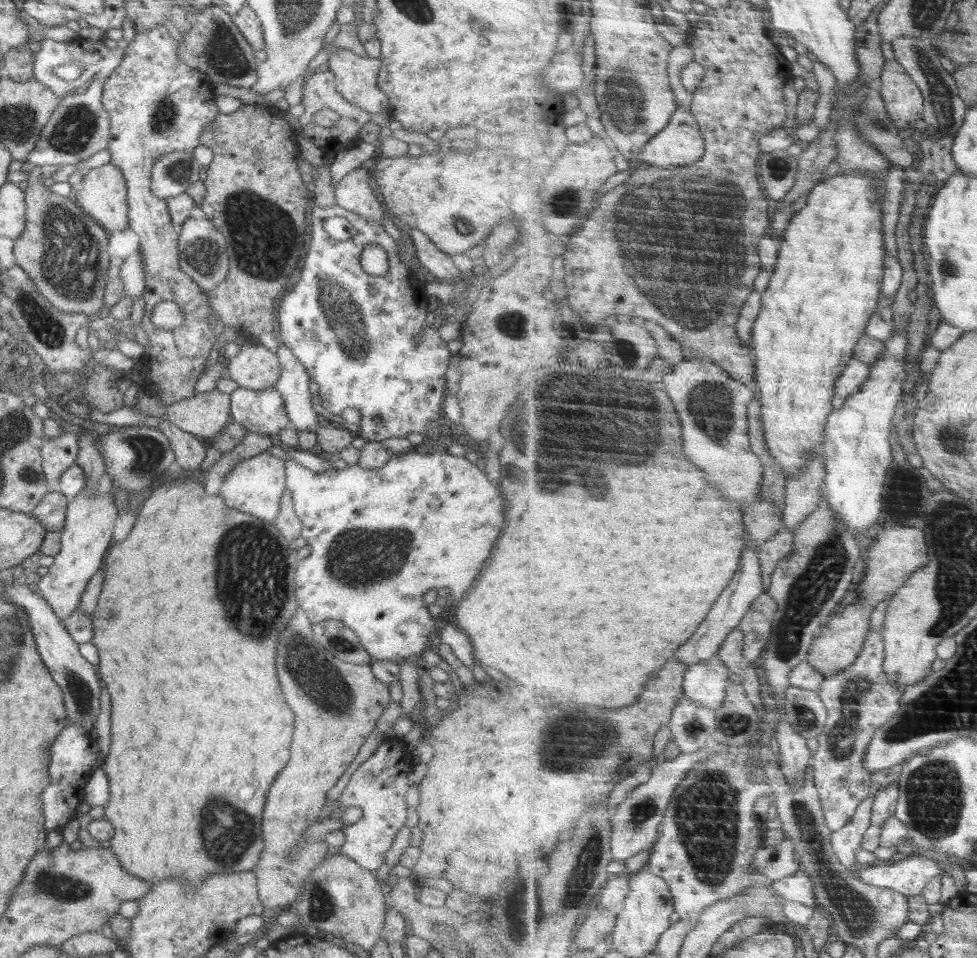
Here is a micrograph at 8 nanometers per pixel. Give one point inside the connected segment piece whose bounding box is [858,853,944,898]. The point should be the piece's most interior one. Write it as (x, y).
(908, 874)

